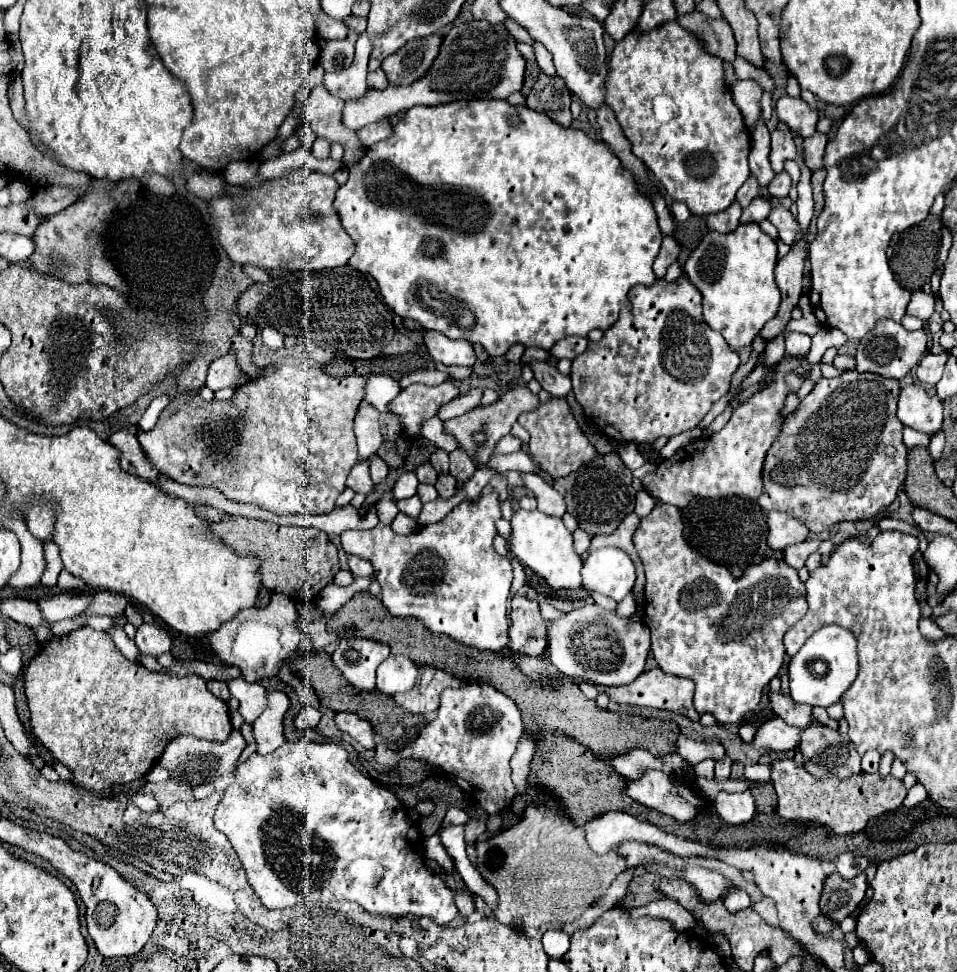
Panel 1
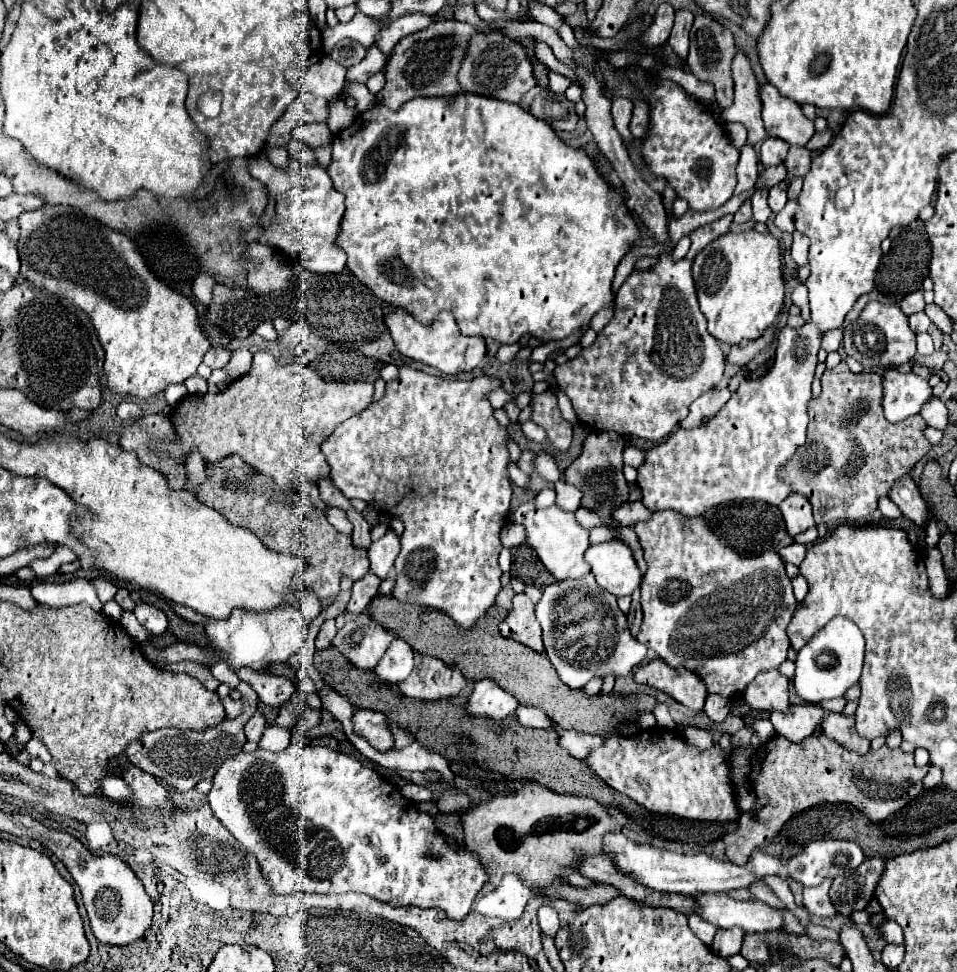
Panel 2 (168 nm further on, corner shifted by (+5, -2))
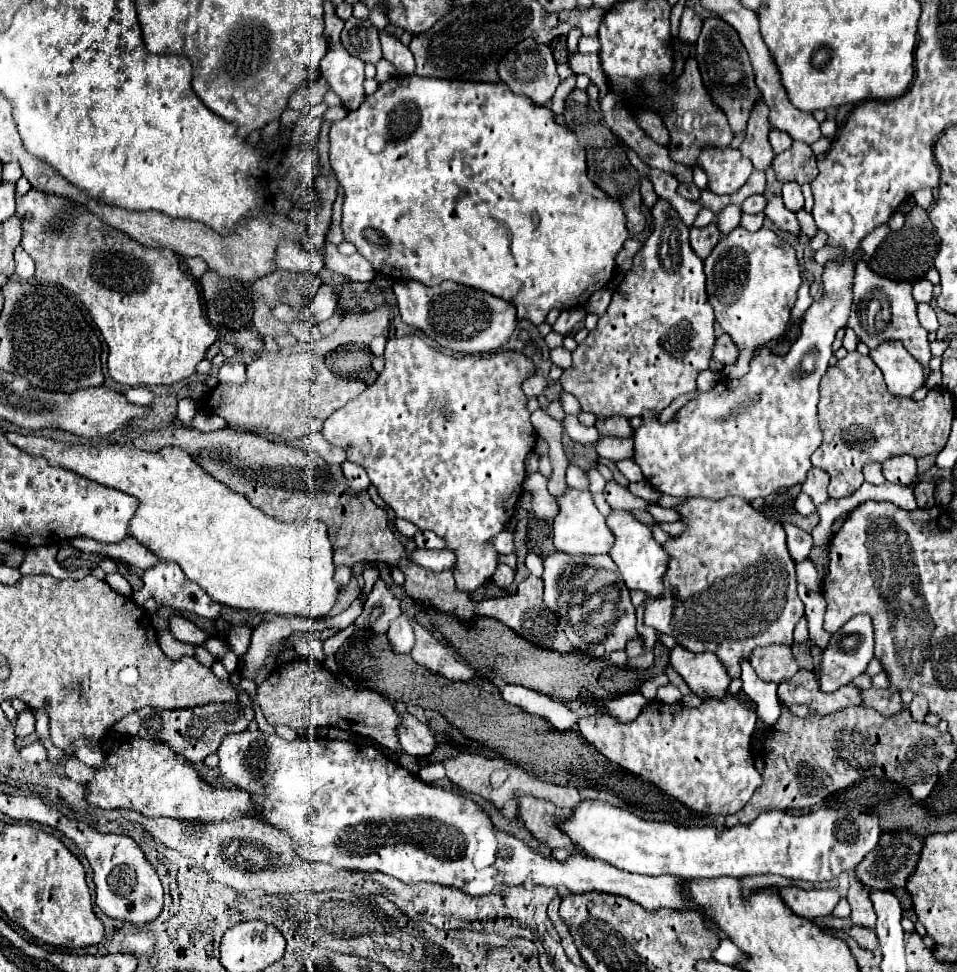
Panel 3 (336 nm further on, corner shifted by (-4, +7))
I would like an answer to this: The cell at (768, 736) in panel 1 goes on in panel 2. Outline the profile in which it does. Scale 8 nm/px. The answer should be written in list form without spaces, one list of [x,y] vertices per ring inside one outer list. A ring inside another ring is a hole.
[[[791,705],[791,713],[783,715],[779,711],[773,711],[769,721],[775,727],[775,733],[787,737],[791,743],[799,743],[807,739],[815,725],[821,723],[825,717],[825,709],[819,705]]]

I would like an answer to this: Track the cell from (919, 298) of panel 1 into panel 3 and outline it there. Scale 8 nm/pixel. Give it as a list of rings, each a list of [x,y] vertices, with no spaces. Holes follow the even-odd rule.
[[[926,278],[914,282],[914,300],[916,302],[930,302],[932,300],[932,282],[928,282]]]

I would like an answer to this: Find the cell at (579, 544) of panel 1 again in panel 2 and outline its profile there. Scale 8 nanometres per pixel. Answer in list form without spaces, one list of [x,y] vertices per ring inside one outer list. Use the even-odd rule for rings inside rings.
[[[596,527],[590,530],[590,545],[615,539],[613,532],[606,527]]]

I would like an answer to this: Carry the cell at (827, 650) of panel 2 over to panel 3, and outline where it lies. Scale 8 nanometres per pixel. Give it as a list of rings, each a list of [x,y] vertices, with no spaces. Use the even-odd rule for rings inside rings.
[[[858,614],[854,618],[850,618],[830,640],[828,648],[822,654],[822,678],[820,678],[820,688],[824,692],[836,692],[840,686],[846,686],[848,682],[852,682],[856,676],[860,676],[862,672],[866,672],[868,662],[874,658],[874,628],[872,628],[872,620],[868,618],[868,614]],[[852,634],[852,648],[846,646],[846,638]]]

